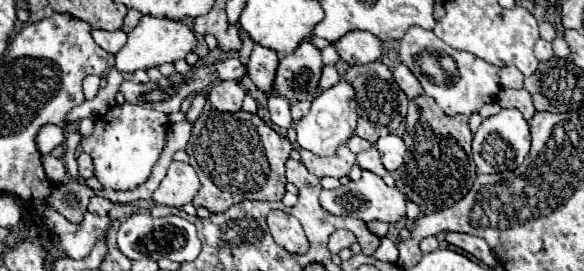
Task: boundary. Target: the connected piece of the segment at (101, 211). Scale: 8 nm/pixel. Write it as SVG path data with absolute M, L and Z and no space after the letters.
M93 197L91 201L89 201L89 211L91 213L97 213L97 215L105 215L105 213L109 213L113 209L113 203L109 199L105 199L105 197Z

